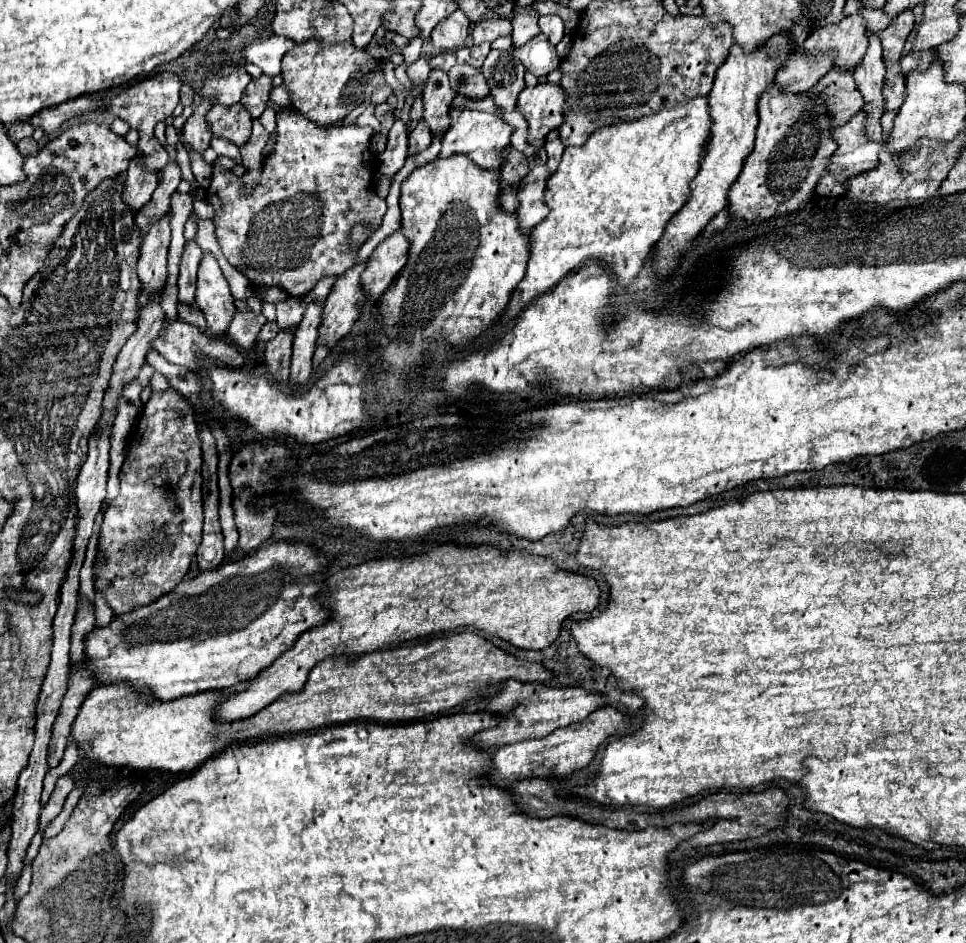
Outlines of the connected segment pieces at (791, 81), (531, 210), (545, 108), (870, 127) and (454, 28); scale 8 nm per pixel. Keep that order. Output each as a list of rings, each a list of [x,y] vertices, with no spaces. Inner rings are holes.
[[[796,51],[776,71],[774,83],[784,93],[804,93],[814,87],[814,83],[818,83],[830,69],[830,55],[816,55],[814,59],[810,59],[808,55]]]
[[[546,165],[530,169],[530,173],[522,179],[518,187],[518,209],[516,217],[520,221],[520,231],[528,233],[534,225],[538,225],[546,215],[548,207],[544,205],[544,191],[546,191],[546,179],[550,173],[546,171]]]
[[[542,83],[534,87],[526,87],[520,97],[516,109],[528,121],[528,143],[534,147],[544,145],[544,137],[562,125],[562,105],[564,93],[558,85]]]
[[[870,35],[870,47],[862,63],[854,69],[854,81],[858,91],[864,97],[866,111],[866,135],[874,141],[882,141],[880,117],[884,113],[882,83],[884,83],[884,63],[882,63],[882,45],[876,35]]]
[[[458,9],[450,17],[442,19],[434,31],[432,31],[432,43],[442,51],[456,51],[464,47],[464,41],[468,37],[470,21],[468,17]]]

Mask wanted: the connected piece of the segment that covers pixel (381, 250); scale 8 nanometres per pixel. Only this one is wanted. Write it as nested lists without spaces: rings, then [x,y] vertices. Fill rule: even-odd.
[[[396,231],[374,249],[364,273],[360,275],[360,285],[370,297],[378,299],[386,291],[386,287],[396,279],[396,275],[406,265],[408,247],[410,245],[406,237]]]

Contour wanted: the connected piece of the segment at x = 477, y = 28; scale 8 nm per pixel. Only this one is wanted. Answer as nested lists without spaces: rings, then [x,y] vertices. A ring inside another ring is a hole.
[[[488,17],[480,23],[474,25],[472,29],[472,41],[474,45],[480,45],[480,43],[492,43],[494,39],[502,37],[502,35],[512,35],[512,25],[510,25],[510,19],[508,17]]]

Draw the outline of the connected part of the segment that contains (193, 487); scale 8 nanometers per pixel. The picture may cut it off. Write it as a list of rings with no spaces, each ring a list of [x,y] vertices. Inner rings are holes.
[[[166,389],[166,391],[152,391],[148,403],[144,405],[144,411],[138,419],[138,425],[135,431],[140,431],[135,435],[131,436],[128,441],[128,451],[126,454],[126,459],[122,465],[121,471],[119,473],[120,480],[120,495],[108,505],[106,513],[104,513],[104,523],[102,523],[102,535],[100,535],[100,549],[104,551],[104,567],[96,569],[94,571],[94,585],[96,589],[102,591],[106,603],[112,607],[112,613],[114,615],[124,615],[136,607],[144,607],[144,605],[152,605],[158,597],[174,591],[174,587],[186,577],[188,573],[188,567],[190,567],[190,559],[192,555],[196,553],[198,549],[198,539],[202,535],[202,451],[200,451],[200,439],[198,439],[198,425],[196,425],[196,419],[194,419],[194,411],[190,407],[190,403],[176,391],[176,389]],[[138,451],[146,451],[146,455],[154,455],[154,479],[152,479],[152,463],[146,459],[146,457],[140,457]],[[158,467],[164,467],[166,473],[168,473],[168,479],[170,483],[176,487],[176,495],[178,495],[178,501],[180,501],[180,511],[178,513],[170,513],[170,509],[162,509],[160,507],[160,501],[158,501]]]

